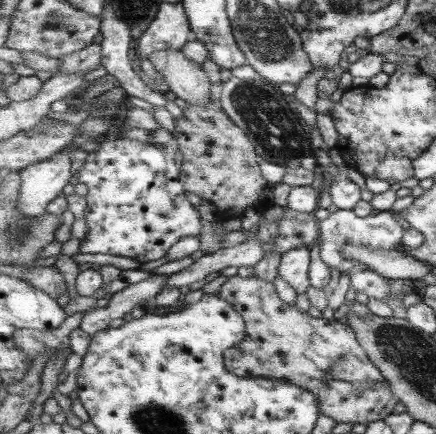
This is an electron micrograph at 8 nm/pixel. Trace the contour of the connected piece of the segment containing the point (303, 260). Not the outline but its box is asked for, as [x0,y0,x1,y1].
[281,247,313,294]

